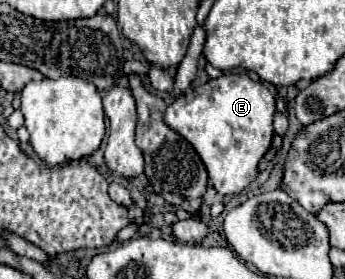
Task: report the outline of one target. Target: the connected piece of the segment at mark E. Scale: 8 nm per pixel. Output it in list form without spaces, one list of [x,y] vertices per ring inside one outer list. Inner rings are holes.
[[[226,73],[178,97],[172,105],[168,105],[164,121],[170,129],[182,135],[196,149],[202,163],[206,165],[212,187],[220,195],[234,195],[246,189],[258,177],[258,163],[268,151],[274,137],[274,113],[276,113],[274,95],[260,81],[252,81],[246,73]]]

